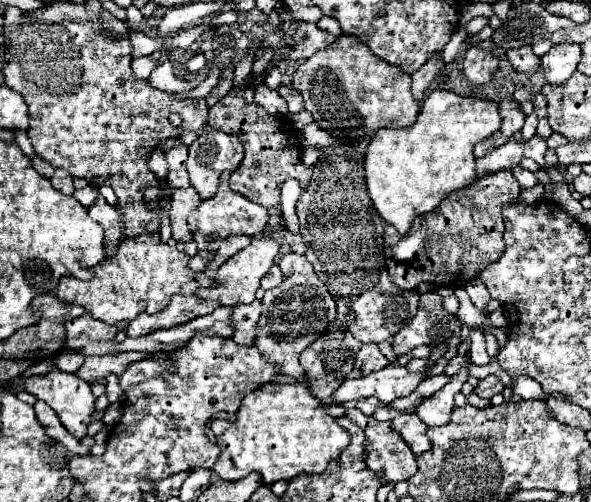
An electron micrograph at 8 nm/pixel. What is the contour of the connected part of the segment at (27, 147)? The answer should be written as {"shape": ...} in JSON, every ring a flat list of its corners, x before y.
{"shape":[[16,131,16,143,18,143,18,147,26,153,26,157,30,157,30,159,34,157,34,147,32,147,26,131]]}

